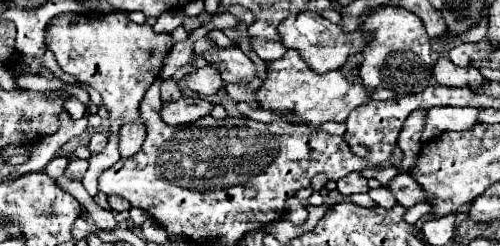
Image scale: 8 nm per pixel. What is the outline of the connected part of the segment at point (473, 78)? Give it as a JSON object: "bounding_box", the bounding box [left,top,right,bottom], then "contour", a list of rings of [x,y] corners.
{"bounding_box":[432,57,484,87],"contour":[[[440,57],[436,61],[432,75],[438,85],[448,85],[448,87],[464,87],[464,85],[476,87],[476,85],[480,85],[480,81],[484,81],[484,77],[480,75],[478,69],[458,67],[448,57]]]}

